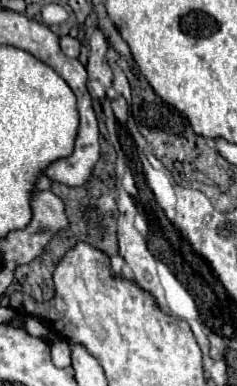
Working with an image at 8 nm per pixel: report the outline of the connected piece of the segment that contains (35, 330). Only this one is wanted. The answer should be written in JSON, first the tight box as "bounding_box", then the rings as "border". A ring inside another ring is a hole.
{"bounding_box":[26,316,48,338],"border":[[[28,316],[28,318],[26,318],[26,332],[28,332],[30,336],[44,338],[44,336],[46,336],[46,332],[48,332],[48,328],[46,328],[46,324],[44,324],[40,318]]]}

